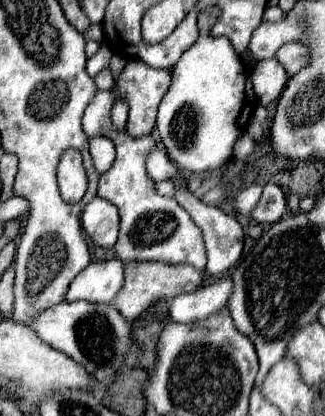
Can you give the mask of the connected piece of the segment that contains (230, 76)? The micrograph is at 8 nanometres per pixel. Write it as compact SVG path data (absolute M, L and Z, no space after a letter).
M200 34L172 68L170 90L158 106L156 126L170 160L188 172L220 168L232 156L232 146L246 128L246 122L238 122L246 102L254 104L256 98L248 70L230 41L226 37Z

